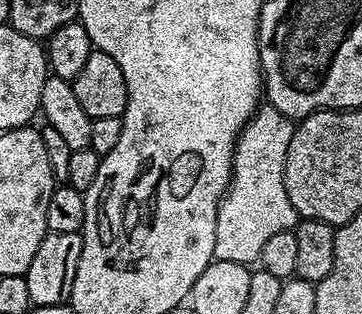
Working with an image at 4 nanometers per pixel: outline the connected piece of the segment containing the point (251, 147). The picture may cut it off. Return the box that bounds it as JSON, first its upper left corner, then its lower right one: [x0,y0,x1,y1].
[215,102,299,266]

